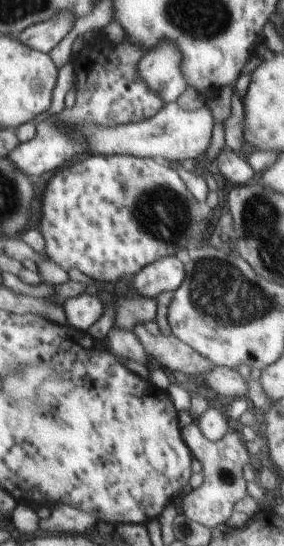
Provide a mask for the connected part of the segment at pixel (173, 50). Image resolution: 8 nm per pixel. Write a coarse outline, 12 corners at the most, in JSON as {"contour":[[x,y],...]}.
{"contour":[[163,39],[136,65],[164,104],[188,86],[176,45]]}

